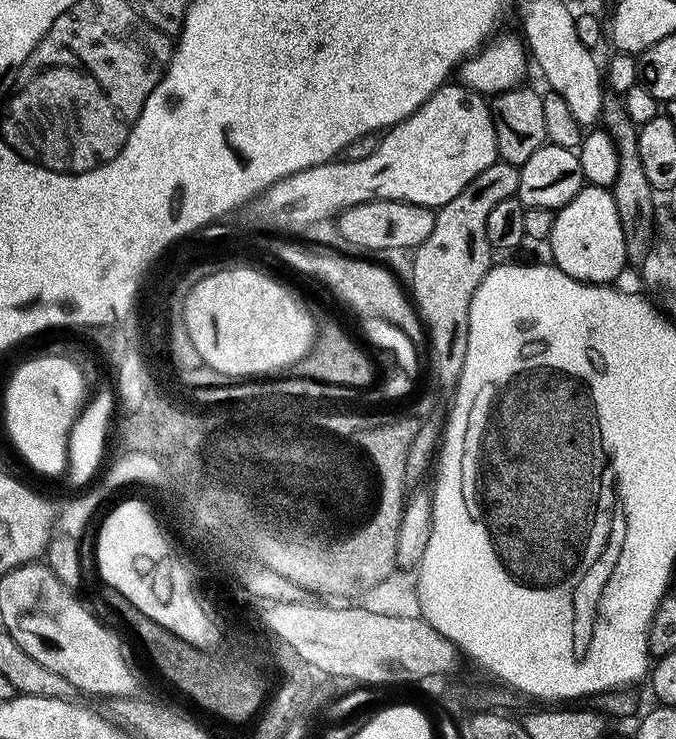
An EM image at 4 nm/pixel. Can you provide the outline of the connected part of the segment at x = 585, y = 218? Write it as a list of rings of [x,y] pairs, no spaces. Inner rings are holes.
[[[585,186],[570,203],[556,212],[551,244],[551,263],[584,284],[611,285],[619,278],[624,264],[629,263],[618,206],[614,206],[612,193],[606,188]]]

